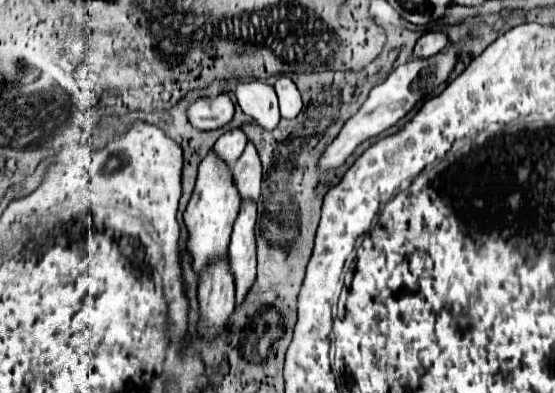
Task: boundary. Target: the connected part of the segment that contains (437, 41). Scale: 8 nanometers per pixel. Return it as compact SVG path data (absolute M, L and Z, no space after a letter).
M440 29L428 31L418 39L418 43L414 47L414 57L426 57L428 59L428 57L436 55L446 43L448 43L448 35L444 31L440 31Z

